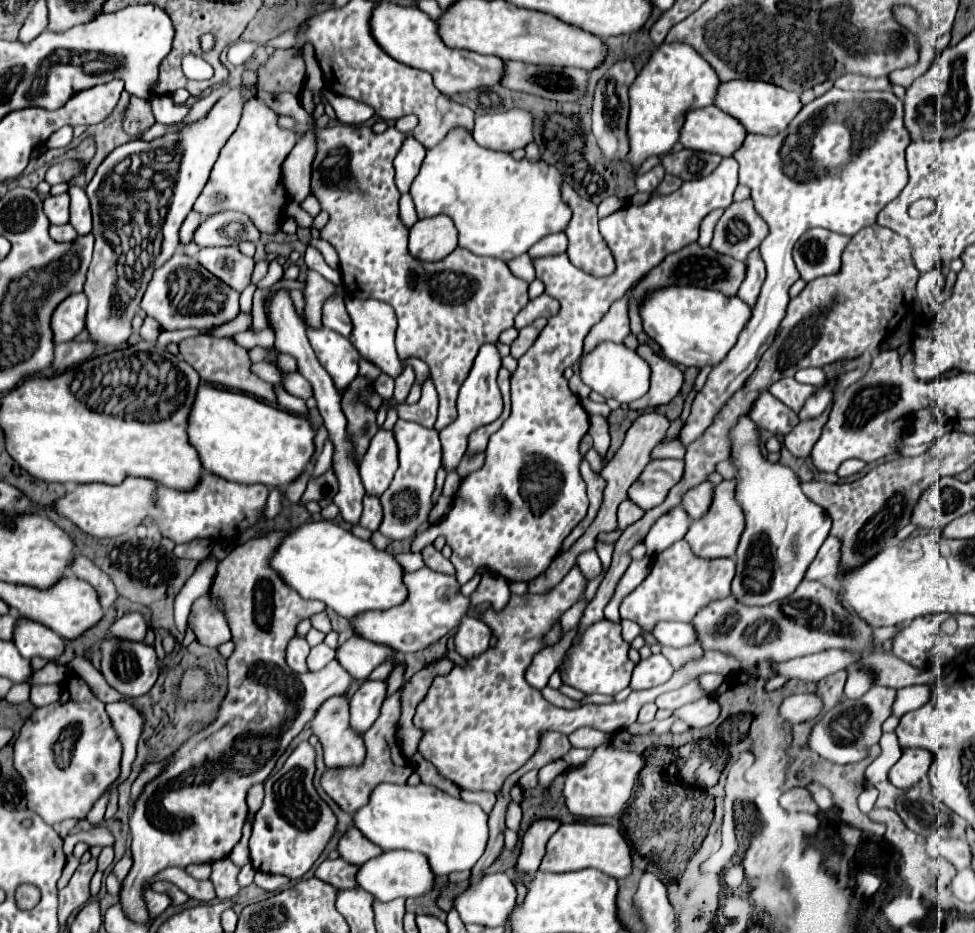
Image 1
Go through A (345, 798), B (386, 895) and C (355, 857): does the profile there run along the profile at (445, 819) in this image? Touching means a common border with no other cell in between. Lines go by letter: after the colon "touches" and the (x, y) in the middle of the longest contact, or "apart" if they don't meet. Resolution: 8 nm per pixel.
A: touches (373, 790)
B: touches (414, 851)
C: touches (368, 839)

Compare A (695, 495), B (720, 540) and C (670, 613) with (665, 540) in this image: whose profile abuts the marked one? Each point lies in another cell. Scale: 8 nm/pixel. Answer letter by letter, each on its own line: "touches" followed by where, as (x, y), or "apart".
A: touches (686, 512)
B: touches (687, 530)
C: touches (668, 547)

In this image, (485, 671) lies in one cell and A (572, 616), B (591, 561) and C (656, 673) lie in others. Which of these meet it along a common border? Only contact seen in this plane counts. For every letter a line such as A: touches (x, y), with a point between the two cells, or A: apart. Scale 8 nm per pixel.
A: touches (569, 608)
B: touches (581, 571)
C: touches (648, 687)

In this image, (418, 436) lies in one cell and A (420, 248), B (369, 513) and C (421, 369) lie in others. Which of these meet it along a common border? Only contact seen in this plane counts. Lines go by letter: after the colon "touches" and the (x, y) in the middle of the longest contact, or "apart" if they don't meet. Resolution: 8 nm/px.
A: apart
B: touches (382, 513)
C: apart

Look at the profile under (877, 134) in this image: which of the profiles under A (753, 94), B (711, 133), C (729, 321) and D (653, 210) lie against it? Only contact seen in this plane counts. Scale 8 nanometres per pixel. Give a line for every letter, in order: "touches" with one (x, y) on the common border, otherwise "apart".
A: touches (780, 131)
B: touches (741, 144)
C: touches (737, 339)
D: touches (738, 168)

